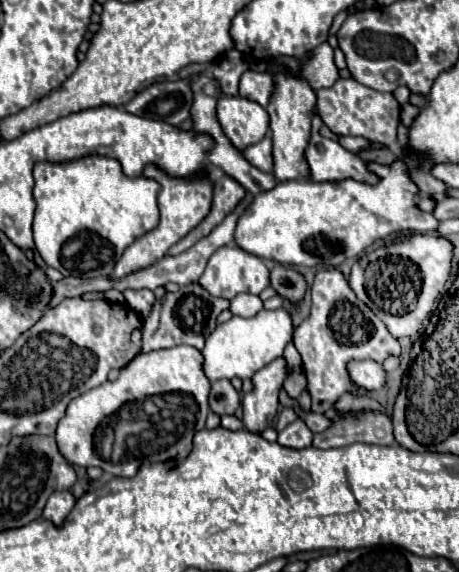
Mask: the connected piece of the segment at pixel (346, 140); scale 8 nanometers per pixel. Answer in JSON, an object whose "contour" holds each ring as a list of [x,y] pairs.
{"contour":[[[347,135],[347,137],[339,137],[339,145],[345,147],[347,151],[351,151],[351,153],[359,153],[363,149],[369,149],[371,141],[367,141],[365,137],[351,137],[351,135]]]}

